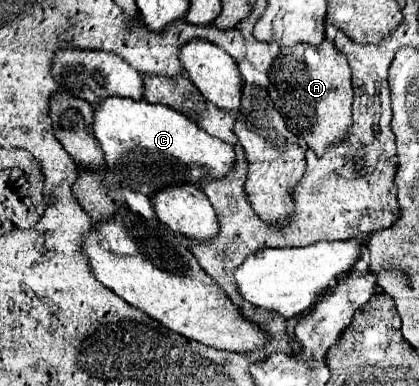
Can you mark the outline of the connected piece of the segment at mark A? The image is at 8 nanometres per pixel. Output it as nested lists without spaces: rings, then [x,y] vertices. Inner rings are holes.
[[[325,37],[321,45],[297,43],[293,47],[281,47],[279,57],[269,71],[269,95],[289,129],[305,139],[307,147],[317,155],[327,151],[333,141],[347,137],[351,125],[351,69],[345,55]]]

